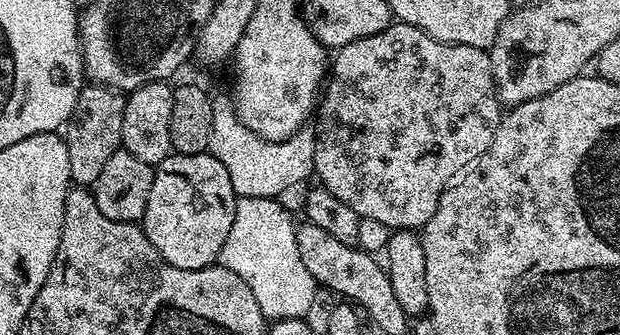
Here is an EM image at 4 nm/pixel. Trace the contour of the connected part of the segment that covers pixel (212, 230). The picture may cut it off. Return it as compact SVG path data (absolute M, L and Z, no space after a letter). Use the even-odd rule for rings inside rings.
M210 151L197 155L172 152L161 164L154 166L154 171L153 188L149 190L149 203L145 203L145 215L141 222L149 243L153 243L159 254L173 263L173 267L200 269L216 264L221 247L225 247L229 227L233 227L235 201L227 190L229 171L225 171L225 166Z

